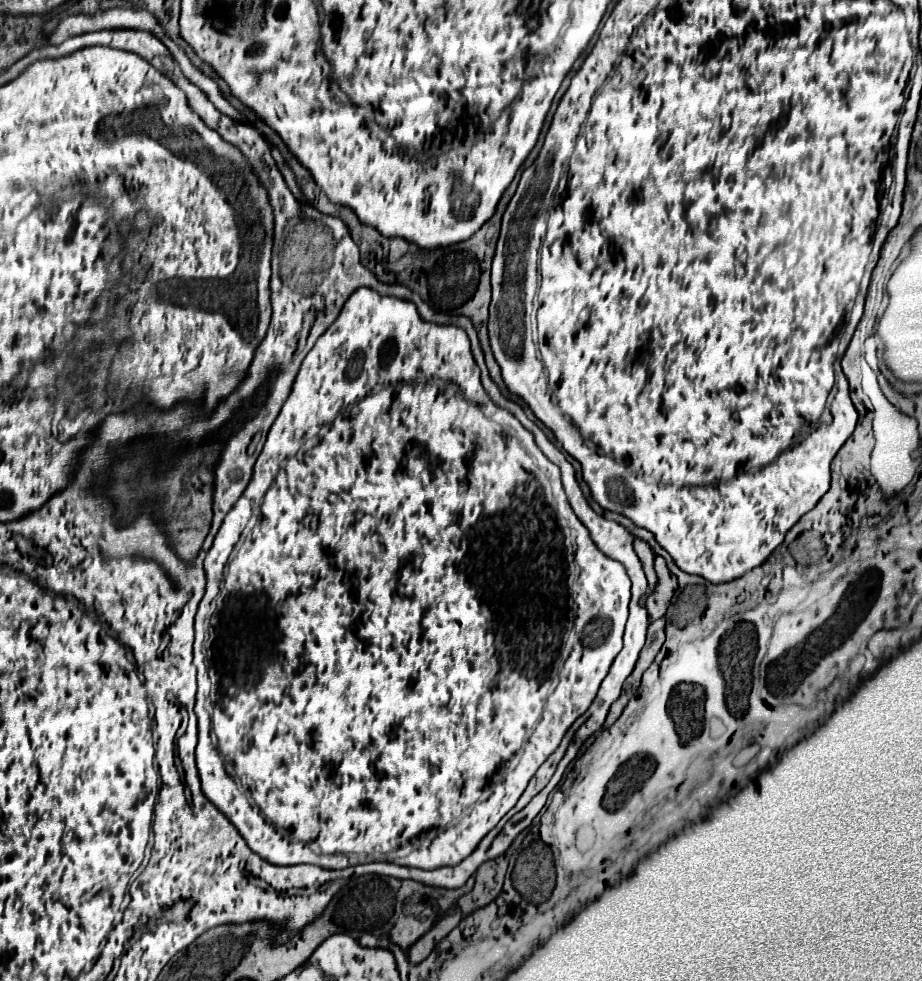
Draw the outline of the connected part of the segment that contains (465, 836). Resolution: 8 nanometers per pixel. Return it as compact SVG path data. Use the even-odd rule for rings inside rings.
M358 288L358 290L356 290L356 292L354 292L354 294L352 294L352 296L350 296L350 298L348 298L348 300L346 300L346 304L344 304L344 308L342 308L342 312L340 312L340 316L338 316L338 318L336 318L336 322L334 322L334 324L332 324L332 326L330 326L330 328L328 328L328 330L326 330L326 332L324 332L324 334L322 334L322 336L320 336L320 338L318 338L318 342L316 342L316 344L314 344L314 348L312 348L312 350L310 350L310 352L308 352L308 356L306 356L306 358L304 358L304 362L302 362L302 366L300 366L300 372L298 372L298 376L296 376L296 384L294 384L294 386L292 386L292 392L290 392L290 396L288 396L288 400L286 400L286 404L284 404L284 406L282 406L282 410L280 410L280 414L278 414L278 418L276 418L276 422L274 422L274 424L272 424L272 428L270 428L270 434L268 434L268 440L266 440L266 444L264 444L264 448L262 448L262 452L260 452L260 456L258 456L258 460L256 460L256 464L254 464L254 468L253 468L253 474L252 474L252 477L251 477L251 480L250 480L250 482L248 482L248 486L247 486L247 488L246 488L246 489L245 489L245 492L244 492L244 493L243 493L243 495L242 495L242 496L240 496L240 498L239 498L239 499L238 499L238 501L237 501L237 502L236 502L236 504L234 504L234 506L232 506L232 512L234 512L234 514L230 514L230 516L226 516L226 518L224 518L224 524L222 524L222 526L220 526L220 532L218 532L218 534L216 534L216 538L214 538L214 541L213 541L213 544L212 544L212 548L210 548L210 550L208 550L208 556L206 556L206 560L204 560L204 568L206 568L206 578L208 578L208 584L206 584L206 593L205 593L205 594L204 594L204 596L203 596L203 598L202 598L202 600L201 600L201 601L202 601L202 602L200 602L200 608L198 608L198 614L196 614L196 616L195 616L195 622L194 622L194 630L195 630L195 641L194 641L194 644L193 644L193 651L194 651L194 652L193 652L193 664L194 664L194 665L195 665L195 666L196 666L196 668L197 668L197 684L198 684L198 689L197 689L197 693L196 693L196 697L198 697L198 696L201 696L201 697L200 697L200 698L201 698L201 699L202 699L202 700L198 700L198 702L196 702L196 704L204 704L204 706L205 706L205 709L206 709L206 702L210 702L210 698L208 698L208 694L210 694L210 691L211 691L211 687L212 687L212 694L214 694L214 698L216 698L216 688L220 688L220 690L224 690L224 692L230 692L230 690L232 690L232 688L236 688L236 692L232 692L232 696L224 696L224 700L212 700L212 706L214 706L214 712L212 712L212 721L211 721L211 716L210 716L210 714L211 714L211 712L208 712L208 710L205 710L205 709L204 709L204 707L203 707L203 706L202 706L202 707L201 707L201 706L200 706L200 705L199 705L199 706L198 706L198 705L197 705L197 706L196 706L196 705L195 705L195 708L194 708L194 711L195 711L195 713L196 713L196 714L197 714L197 716L198 716L198 742L197 742L197 746L196 746L196 748L195 748L195 760L196 760L196 766L197 766L197 769L198 769L198 773L199 773L199 777L200 777L200 782L201 782L201 789L202 789L202 792L204 792L204 794L206 794L206 798L208 798L208 800L210 800L210 802L212 802L212 804L214 804L214 806L216 806L216 808L218 808L218 810L220 810L220 812L222 812L222 814L224 814L224 816L226 816L226 818L228 818L228 820L230 820L230 822L232 822L232 824L234 824L234 828L236 828L236 830L238 830L238 832L240 832L240 836L242 836L242 838L244 838L244 842L246 842L246 844L248 844L248 848L250 848L250 850L252 850L252 852L256 852L256 854L258 854L258 856L260 856L260 858L264 858L264 860L266 860L266 862L270 862L270 864L278 864L278 866L292 866L292 864L314 864L314 866L320 866L320 868L328 868L328 870L338 870L338 868L348 868L348 866L356 866L356 864L366 864L366 862L392 862L392 864L400 864L400 866L412 866L412 868L422 868L422 870L434 870L434 868L442 868L442 866L456 866L456 864L460 864L460 862L462 862L462 860L464 860L464 858L466 858L466 856L470 856L470 854L472 854L472 852L474 852L474 848L476 848L476 846L478 846L478 842L480 842L480 840L482 840L482 838L484 838L484 836L486 836L486 834L488 834L488 832L490 832L490 830L492 830L492 828L494 828L494 826L496 826L496 824L498 824L498 822L500 822L500 818L502 818L502 816L504 816L504 814L506 814L506 812L508 812L508 810L510 810L510 808L512 808L512 806L514 806L514 804L516 804L516 800L518 800L518 798L520 798L520 796L522 796L522 792L524 792L524 788L526 788L526 784L528 784L528 782L530 782L530 778L532 778L532 776L534 776L534 772L536 772L536 770L538 770L538 768L540 768L540 764L542 764L542 762L544 762L544 760L546 760L546 758L548 758L548 756L550 756L550 754L552 754L552 752L554 752L554 750L556 750L556 748L558 748L558 744L560 744L560 740L562 740L562 736L564 736L564 732L566 732L566 730L568 730L568 728L570 728L570 726L572 726L572 722L574 722L574 720L576 720L576 718L578 718L578 716L580 716L580 714L584 714L584 712L586 712L586 710L588 710L588 706L590 706L590 704L592 704L592 700L594 700L594 696L596 696L596 692L598 692L598 686L600 686L600 682L602 682L602 680L604 680L604 676L606 676L606 674L608 674L608 668L610 668L610 664L612 664L612 660L614 660L614 658L616 658L616 654L618 654L618 652L620 652L620 650L622 650L622 634L624 634L624 624L626 624L626 618L628 618L628 602L630 602L630 578L628 578L628 574L626 574L626 570L624 570L624 566L622 566L622 564L620 564L620 562L616 562L616 560L612 560L612 558L606 558L606 556L604 556L604 554L602 554L602 552L600 552L600 550L598 550L598 548L596 548L596 544L592 544L592 538L591 538L591 537L590 537L590 534L589 534L589 531L588 531L588 529L587 529L587 528L586 528L586 527L585 527L585 526L584 526L584 525L583 525L583 524L580 524L580 520L578 520L578 516L574 516L574 512L572 512L572 508L570 508L570 504L568 504L568 500L566 500L566 494L564 494L564 488L562 488L562 482L560 482L560 470L558 470L558 468L556 468L556 466L554 466L554 464L552 464L552 462L550 462L550 460L548 460L548 458L546 458L546 456L544 456L544 454L542 454L542 450L540 450L540 448L538 448L538 446L536 446L536 440L534 440L534 436L532 436L532 434L530 434L530 432L528 432L528 430L526 430L526 428L524 428L524 426L522 426L522 424L520 424L520 422L518 422L518 420L516 420L516 416L512 416L512 412L504 412L504 410L502 410L502 408L496 408L496 404L492 404L492 400L488 400L488 394L486 394L486 392L484 392L484 388L482 388L482 384L480 384L480 370L478 370L478 364L476 364L476 362L474 362L474 358L472 358L472 352L470 352L470 342L468 342L468 334L466 334L466 332L464 332L464 330L462 330L462 328L458 328L458 326L440 326L440 324L432 324L432 322L424 322L424 320L420 320L420 314L418 314L418 310L416 310L416 306L414 306L414 304L412 304L412 302L408 302L408 300L400 300L400 298L392 298L392 296L380 296L380 294L378 294L378 292L374 292L374 290L370 290L370 288ZM528 476L532 476L532 480L530 480L530 482L546 482L546 484L536 484L536 486L516 486L516 484L520 484L520 480L528 480ZM262 608L272 608L272 612L270 612L270 616L264 616L264 612L262 612ZM564 610L576 610L576 620L572 620L572 624L568 624L568 628L572 628L572 632L562 632L562 630L560 630L560 626L558 626L558 624L560 624L560 612L564 612ZM213 614L214 614L214 624L212 624L212 634L210 634L210 638L208 638L208 642L210 642L210 644L230 644L230 656L232 656L232 658L226 658L226 650L220 650L220 652L210 652L210 660L207 660L207 658L206 658L206 654L205 654L205 652L203 652L203 651L204 651L204 646L206 646L206 639L207 639L207 636L208 636L208 635L209 635L209 631L210 631L210 628L211 628L211 625L210 625L210 618L211 618L211 616L212 616L212 615L213 615ZM560 646L562 646L562 648L564 648L564 650L570 650L570 652L568 652L568 658L566 658L566 656L560 656ZM244 664L260 664L260 666L258 666L258 668L256 668L256 670L258 670L258 672L252 672L252 674L250 674L250 666L244 666ZM211 722L212 722L212 730L214 730L214 736L216 736L216 746L215 746L215 745L214 745L214 743L213 743L213 741L212 741L212 738L211 738Z

